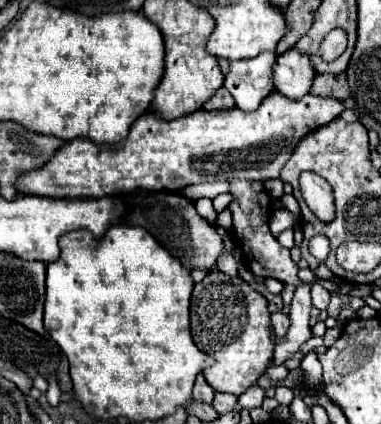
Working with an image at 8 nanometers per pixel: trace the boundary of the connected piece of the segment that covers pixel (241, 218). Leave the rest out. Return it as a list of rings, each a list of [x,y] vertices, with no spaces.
[[[234,179],[234,181],[230,181],[228,193],[234,197],[232,203],[228,205],[228,209],[232,211],[232,219],[234,219],[234,241],[242,249],[244,263],[248,265],[248,269],[256,277],[262,277],[262,279],[272,277],[272,279],[282,281],[284,285],[300,285],[298,267],[290,259],[290,251],[286,247],[282,247],[268,231],[268,219],[270,219],[268,201],[270,201],[270,195],[264,189],[264,183]]]

